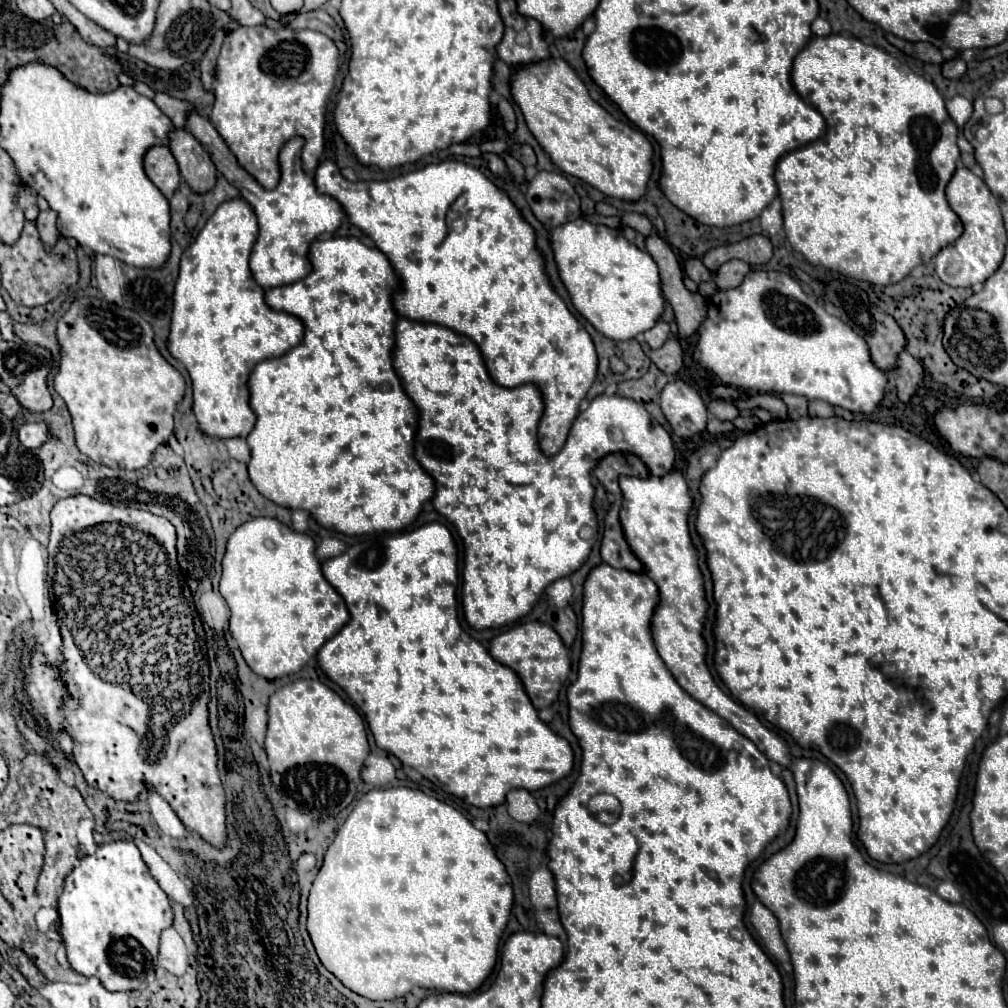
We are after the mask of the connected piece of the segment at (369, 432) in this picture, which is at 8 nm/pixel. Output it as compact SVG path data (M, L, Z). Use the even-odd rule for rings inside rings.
M328 238L328 240L316 240L310 246L308 260L312 264L312 272L292 284L270 288L264 294L264 302L276 310L294 314L304 324L304 338L300 346L292 348L290 354L280 356L272 362L260 362L254 366L250 380L248 380L248 392L250 392L250 408L256 414L254 430L246 436L246 442L252 450L252 458L248 462L248 474L256 490L272 500L278 506L284 506L288 510L304 510L308 512L320 526L342 532L348 536L360 536L360 534L378 534L378 532L398 532L406 528L420 512L422 504L432 498L434 494L434 482L432 478L420 468L412 454L412 434L416 432L418 418L416 408L412 406L412 400L404 394L402 384L392 368L392 346L394 346L394 322L396 312L392 308L392 292L398 286L396 274L388 262L388 258L378 248L368 248L356 238Z

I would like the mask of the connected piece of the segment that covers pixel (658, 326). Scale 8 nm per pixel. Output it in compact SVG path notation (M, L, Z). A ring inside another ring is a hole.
M658 320L650 330L646 330L646 332L642 334L642 338L644 338L652 348L660 348L668 336L670 336L670 326L668 326L664 320Z

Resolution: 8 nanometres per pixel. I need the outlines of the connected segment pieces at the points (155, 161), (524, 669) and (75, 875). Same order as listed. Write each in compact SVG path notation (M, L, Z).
M168 146L148 148L144 154L144 170L166 198L170 198L180 184L180 172Z
M526 622L510 628L508 632L496 636L490 642L490 656L498 660L500 664L512 668L522 684L524 690L536 710L550 706L560 692L560 686L568 678L570 672L570 660L568 660L568 650L562 644L560 636L544 622Z
M130 840L110 842L96 850L92 856L84 856L80 866L70 872L64 884L64 892L58 898L60 914L60 936L66 946L66 956L70 966L82 976L96 976L100 984L110 992L130 992L138 990L148 974L154 970L158 956L160 932L172 926L172 908L166 892L150 876L138 848Z

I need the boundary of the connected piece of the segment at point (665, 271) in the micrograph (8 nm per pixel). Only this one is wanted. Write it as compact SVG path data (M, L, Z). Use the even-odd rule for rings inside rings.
M646 238L646 250L660 268L662 292L674 308L678 334L682 338L686 338L688 334L694 334L700 322L704 320L706 298L702 298L696 292L690 292L682 284L682 268L678 264L678 258L662 238Z

